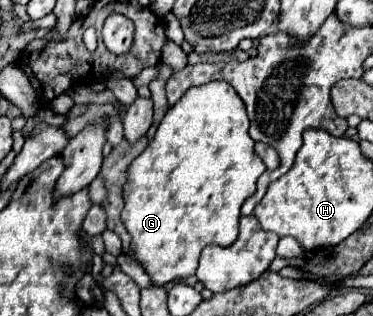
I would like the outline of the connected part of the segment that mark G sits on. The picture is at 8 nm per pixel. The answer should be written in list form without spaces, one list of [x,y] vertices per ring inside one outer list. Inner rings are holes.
[[[211,81],[207,85],[201,85],[199,89],[189,89],[185,95],[183,95],[183,101],[179,101],[177,105],[173,105],[163,121],[159,123],[157,127],[157,133],[155,137],[149,141],[149,145],[145,147],[145,151],[131,163],[131,167],[127,169],[127,181],[123,185],[123,211],[121,211],[121,221],[127,229],[127,233],[131,235],[131,245],[129,245],[129,251],[133,253],[135,261],[145,269],[145,273],[149,275],[151,279],[151,285],[153,287],[163,287],[165,283],[173,281],[173,279],[179,279],[179,277],[189,277],[189,275],[195,275],[195,269],[197,269],[197,263],[199,263],[199,253],[203,251],[205,245],[221,245],[221,247],[229,247],[231,243],[237,241],[239,237],[239,209],[243,205],[243,201],[255,193],[255,183],[257,179],[261,177],[261,173],[265,171],[265,165],[263,161],[259,161],[259,157],[253,155],[253,145],[255,141],[251,141],[249,133],[249,119],[247,119],[247,113],[243,109],[243,101],[239,101],[235,89],[231,89],[231,85],[227,85],[227,81]]]

